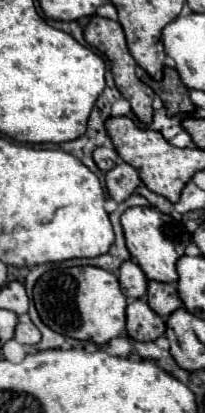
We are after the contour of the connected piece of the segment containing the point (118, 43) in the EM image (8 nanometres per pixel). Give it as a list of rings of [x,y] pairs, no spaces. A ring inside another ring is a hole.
[[[91,16],[87,28],[85,28],[85,40],[97,48],[101,55],[103,55],[109,62],[111,62],[111,72],[113,72],[113,78],[115,78],[115,84],[119,88],[119,92],[129,100],[135,116],[139,118],[139,122],[143,124],[151,124],[151,118],[153,118],[153,108],[151,108],[151,102],[155,98],[155,92],[143,84],[137,76],[135,76],[135,60],[133,56],[129,54],[127,50],[127,44],[125,44],[125,34],[123,34],[123,28],[119,22],[115,20],[109,20],[109,18],[101,18],[101,16]]]

